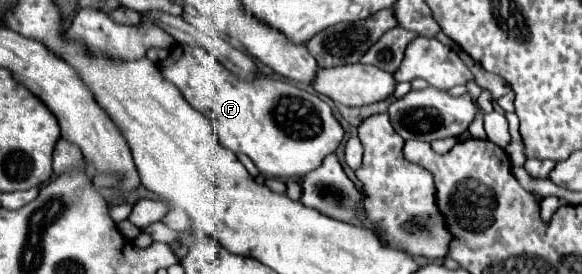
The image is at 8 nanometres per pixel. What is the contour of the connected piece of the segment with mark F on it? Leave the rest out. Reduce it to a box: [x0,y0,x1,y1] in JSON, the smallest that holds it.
[158,44,344,176]

